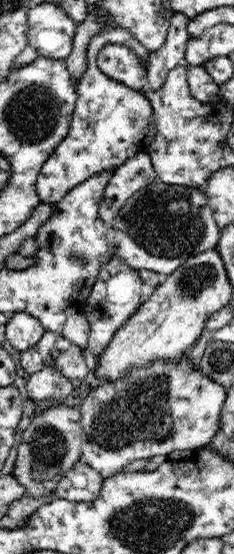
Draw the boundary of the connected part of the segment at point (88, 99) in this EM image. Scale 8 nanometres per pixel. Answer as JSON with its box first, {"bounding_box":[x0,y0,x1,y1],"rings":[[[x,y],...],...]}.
{"bounding_box":[36,25,157,206],"rings":[[[107,25],[100,33],[90,38],[87,46],[87,72],[78,80],[76,89],[78,100],[73,112],[70,132],[55,147],[52,155],[43,163],[40,170],[36,192],[41,203],[51,206],[61,202],[67,192],[83,184],[87,178],[101,171],[113,172],[139,153],[147,153],[157,135],[156,120],[149,99],[141,91],[121,85],[115,79],[103,75],[97,67],[97,56],[108,44],[121,44],[136,52],[149,68],[150,51],[141,44],[131,32],[123,27]]]}

